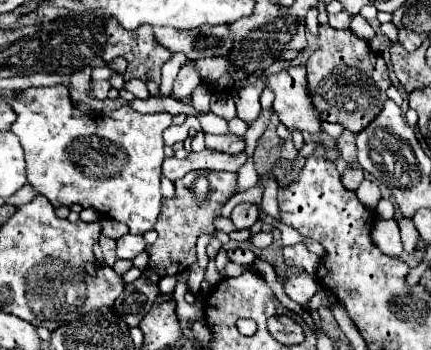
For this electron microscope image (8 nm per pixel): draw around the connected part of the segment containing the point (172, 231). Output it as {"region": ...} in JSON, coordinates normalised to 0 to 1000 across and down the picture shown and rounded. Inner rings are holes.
{"region":[[[455,486],[436,503],[404,520],[408,554],[394,569],[376,569],[376,589],[360,640],[367,669],[362,691],[339,709],[343,720],[343,766],[339,777],[357,777],[371,794],[381,789],[408,789],[413,777],[427,777],[427,766],[441,766],[455,734],[455,680],[464,669],[492,669],[501,651],[492,640],[497,623],[510,617],[515,589],[552,549],[548,497],[543,491],[483,491],[483,486]],[[455,509],[483,509],[483,537],[464,537],[459,554],[450,554]]]}

